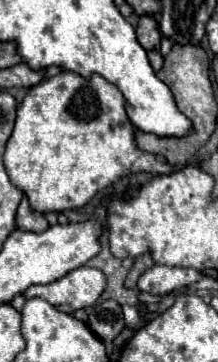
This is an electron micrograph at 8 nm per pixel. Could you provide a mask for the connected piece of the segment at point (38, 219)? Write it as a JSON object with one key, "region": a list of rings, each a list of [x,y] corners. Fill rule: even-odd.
{"region":[[[26,195],[22,197],[22,201],[18,205],[16,223],[18,223],[18,229],[24,229],[24,231],[44,231],[48,227],[46,217],[40,211],[32,211]]]}

